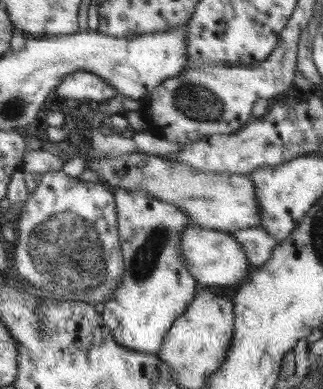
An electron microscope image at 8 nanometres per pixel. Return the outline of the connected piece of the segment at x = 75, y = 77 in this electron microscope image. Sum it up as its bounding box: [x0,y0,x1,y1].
[54,71,118,101]

